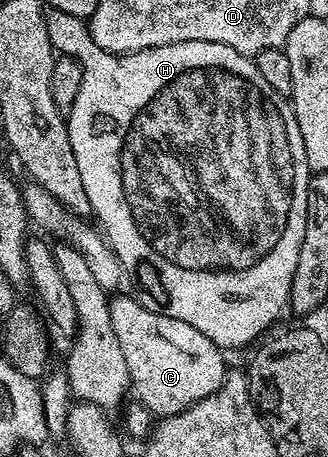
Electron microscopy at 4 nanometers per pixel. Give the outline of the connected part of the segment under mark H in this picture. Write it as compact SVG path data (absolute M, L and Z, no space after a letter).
M82 36L77 42L77 47L71 50L71 54L83 68L83 84L79 84L79 96L75 96L75 104L67 116L71 148L75 152L75 161L79 163L79 176L83 176L83 189L87 191L87 200L91 200L92 217L101 233L105 235L105 239L109 241L109 247L115 252L128 281L129 278L133 281L134 288L132 287L132 289L135 291L137 301L143 304L143 308L147 308L151 312L171 316L175 320L183 320L183 324L191 324L191 328L199 328L199 332L203 332L203 336L207 336L207 340L211 340L221 347L222 351L237 352L243 348L240 346L245 346L248 342L256 343L262 337L260 334L280 316L281 309L291 302L295 285L295 263L299 261L299 244L303 244L303 224L307 224L307 184L311 177L311 171L307 164L307 152L303 148L303 136L299 132L299 124L295 120L292 101L286 95L275 92L275 88L271 88L271 84L267 84L267 80L263 80L263 72L259 72L256 61L252 57L235 52L235 48L227 48L227 44L191 40L190 42L147 48L134 54L112 54L99 48L99 44L95 44L93 38Z

